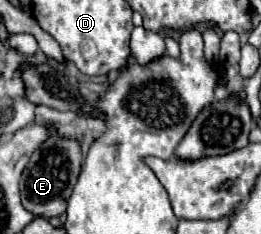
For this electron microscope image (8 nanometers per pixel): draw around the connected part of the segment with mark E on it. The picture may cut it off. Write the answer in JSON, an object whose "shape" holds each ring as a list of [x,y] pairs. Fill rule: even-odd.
{"shape":[[[56,132],[46,138],[34,150],[30,156],[28,166],[22,172],[22,184],[20,184],[20,194],[22,194],[22,204],[28,212],[44,218],[60,216],[66,212],[66,202],[72,194],[72,188],[80,176],[80,166],[82,166],[82,150],[80,142],[74,138],[62,138]]]}

